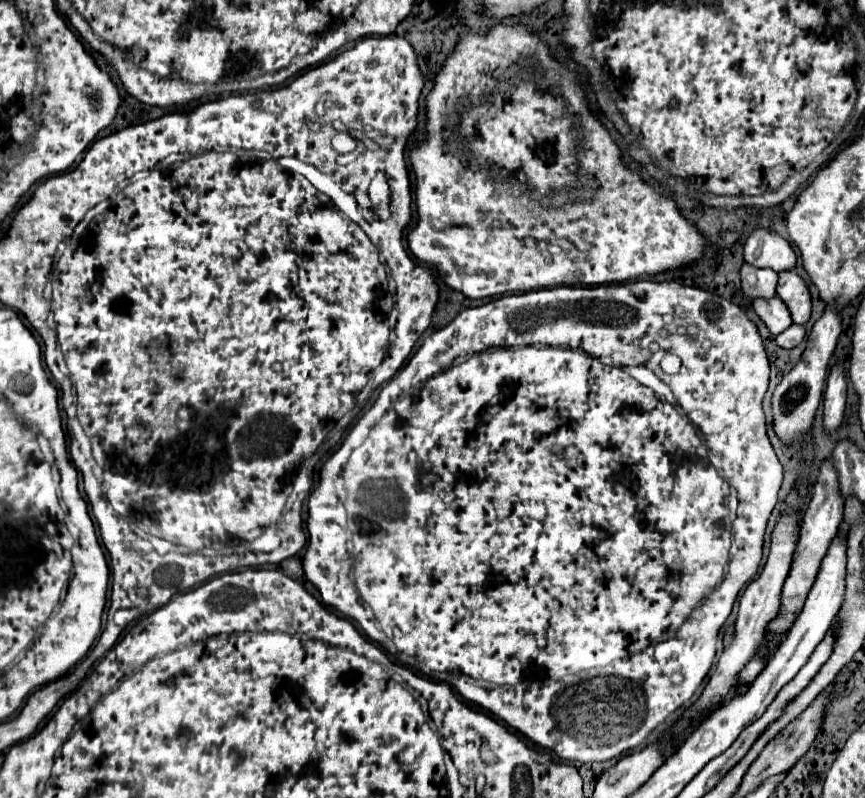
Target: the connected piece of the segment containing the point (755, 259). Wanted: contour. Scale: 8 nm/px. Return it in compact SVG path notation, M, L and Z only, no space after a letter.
M754 229L744 243L744 259L754 267L770 267L776 273L796 265L792 245L772 229Z

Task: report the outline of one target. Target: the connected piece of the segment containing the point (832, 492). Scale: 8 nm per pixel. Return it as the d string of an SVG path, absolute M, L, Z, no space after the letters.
M828 457L828 459L822 461L820 475L818 475L818 481L814 485L814 495L812 495L812 501L810 501L808 511L804 515L802 527L800 527L800 541L798 541L798 547L796 547L796 555L794 555L794 561L792 561L790 575L788 575L786 583L784 583L784 589L782 589L780 611L770 621L766 631L782 633L798 617L798 613L804 607L804 601L808 597L808 591L812 589L812 585L816 581L816 575L818 575L818 569L820 569L820 561L826 555L828 543L836 535L836 529L840 525L840 517L844 517L842 511L844 511L844 501L840 501L840 497L836 497L836 469L832 469L832 457Z

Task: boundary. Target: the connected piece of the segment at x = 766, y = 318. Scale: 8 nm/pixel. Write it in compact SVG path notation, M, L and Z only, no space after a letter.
M770 297L770 299L756 299L752 303L754 311L760 315L760 319L766 323L772 335L782 333L792 325L792 317L788 317L788 307L780 301L780 297Z

